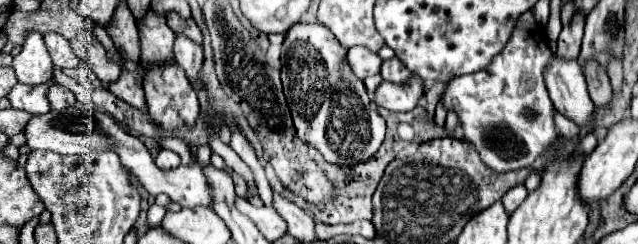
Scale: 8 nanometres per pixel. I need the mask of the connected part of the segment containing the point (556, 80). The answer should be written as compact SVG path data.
M554 57L544 79L558 113L574 121L578 127L592 123L596 107L588 95L584 73L576 61L562 61Z

